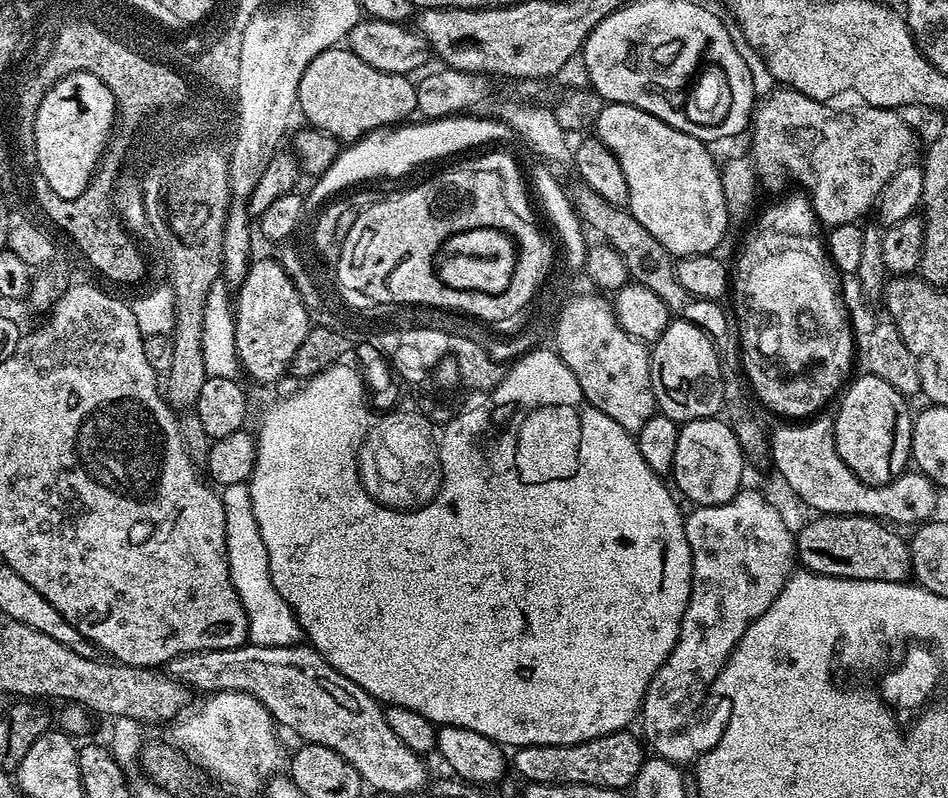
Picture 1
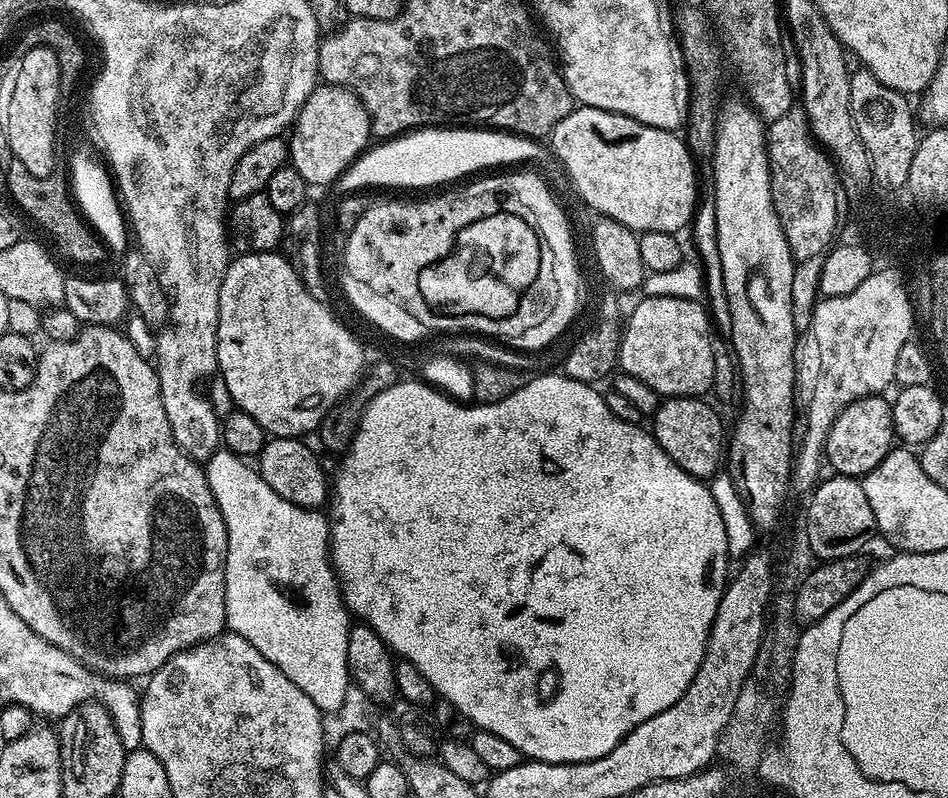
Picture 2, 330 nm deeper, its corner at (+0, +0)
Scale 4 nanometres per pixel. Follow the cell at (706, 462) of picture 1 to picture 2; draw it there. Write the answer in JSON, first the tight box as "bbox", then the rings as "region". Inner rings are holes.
{"bbox":[650,396,726,478],"region":[[[670,396],[661,399],[660,408],[650,420],[650,431],[662,450],[691,476],[712,478],[721,471],[726,456],[726,428],[720,416],[707,404],[707,399],[695,396]]]}

